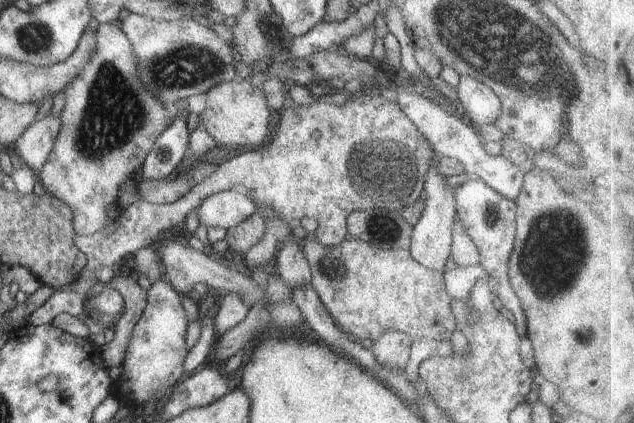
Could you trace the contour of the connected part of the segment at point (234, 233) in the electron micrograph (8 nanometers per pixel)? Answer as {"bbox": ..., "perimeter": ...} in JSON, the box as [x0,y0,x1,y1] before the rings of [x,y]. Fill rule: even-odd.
{"bbox":[224,214,265,256],"perimeter":[[[253,214],[237,226],[226,230],[224,239],[227,241],[229,251],[244,256],[252,246],[259,244],[265,236],[264,219],[261,214]]]}

